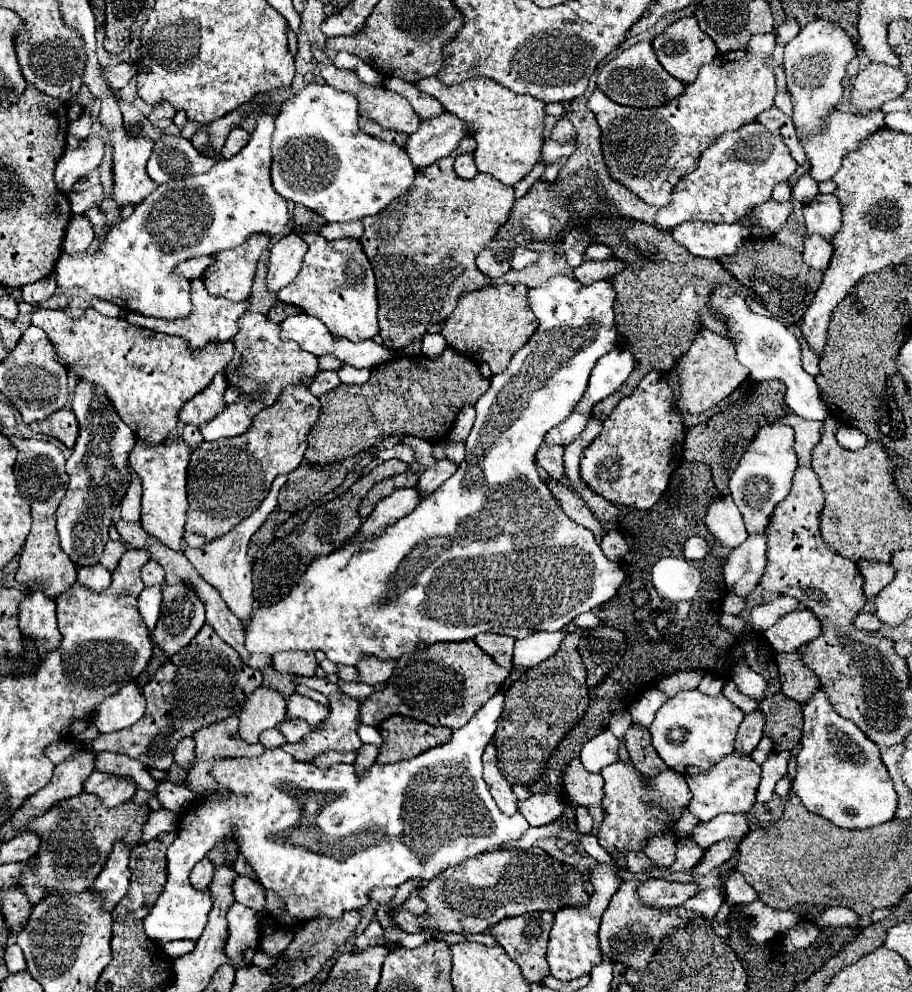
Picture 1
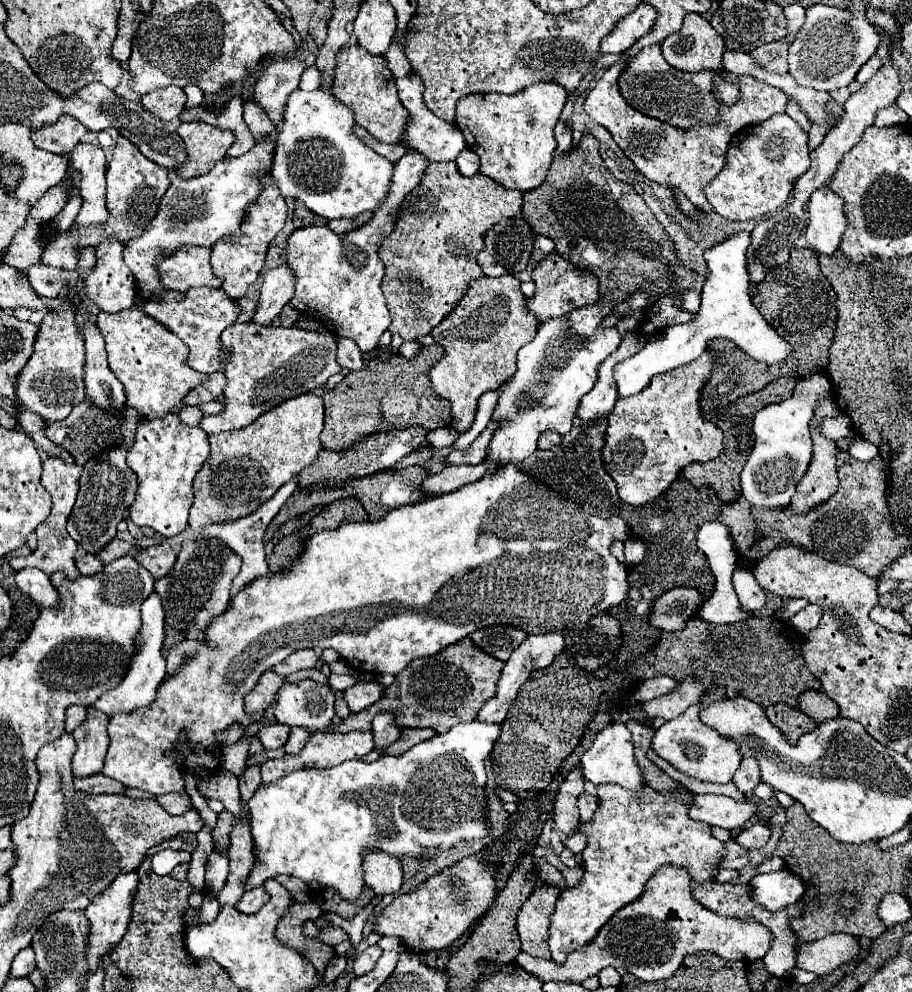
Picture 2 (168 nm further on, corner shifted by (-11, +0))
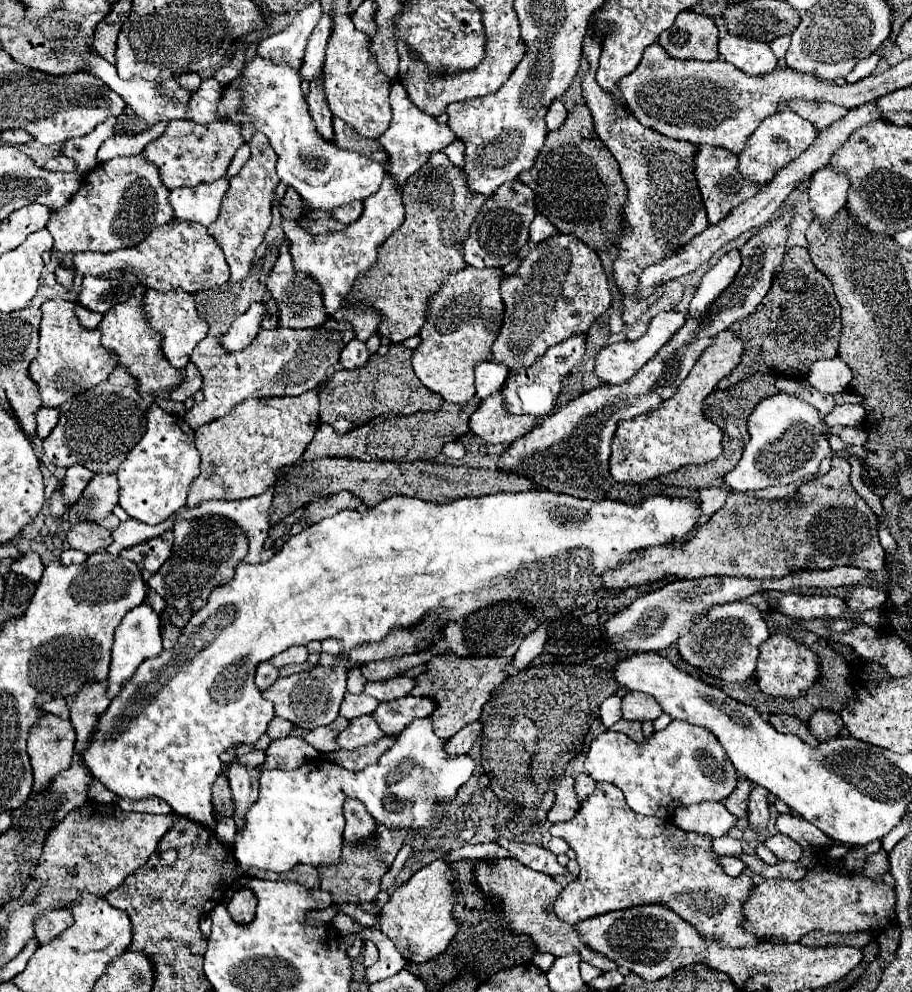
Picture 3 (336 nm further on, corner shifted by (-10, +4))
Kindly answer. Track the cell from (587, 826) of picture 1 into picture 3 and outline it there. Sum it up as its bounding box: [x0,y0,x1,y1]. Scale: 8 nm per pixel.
[576,775,596,803]

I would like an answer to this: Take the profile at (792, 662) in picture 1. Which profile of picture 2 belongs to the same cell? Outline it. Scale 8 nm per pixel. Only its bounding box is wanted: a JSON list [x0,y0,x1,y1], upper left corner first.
[799,691,839,723]

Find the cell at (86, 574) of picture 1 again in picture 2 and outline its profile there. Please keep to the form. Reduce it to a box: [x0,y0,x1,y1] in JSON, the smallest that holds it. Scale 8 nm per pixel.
[75,555,103,575]

